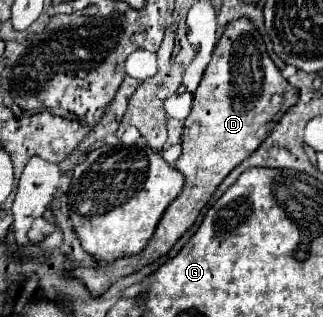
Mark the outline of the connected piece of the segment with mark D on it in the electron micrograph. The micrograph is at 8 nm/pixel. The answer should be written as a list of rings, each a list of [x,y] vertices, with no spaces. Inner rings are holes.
[[[240,18],[230,22],[212,52],[212,60],[206,66],[200,86],[194,92],[192,110],[186,118],[182,132],[182,154],[176,162],[176,168],[184,174],[184,190],[180,196],[168,206],[164,218],[160,220],[152,242],[148,242],[146,250],[136,256],[120,258],[110,264],[98,264],[96,268],[74,268],[70,272],[72,278],[78,278],[88,292],[96,298],[102,296],[110,284],[118,278],[128,276],[134,270],[140,270],[154,260],[162,258],[172,250],[172,246],[180,240],[180,236],[196,222],[198,214],[212,198],[214,190],[220,182],[242,162],[246,160],[270,134],[276,124],[298,100],[298,88],[288,84],[276,64],[266,54],[266,46],[258,30],[248,22],[248,18]],[[278,94],[284,98],[282,104],[274,106],[272,96]]]

